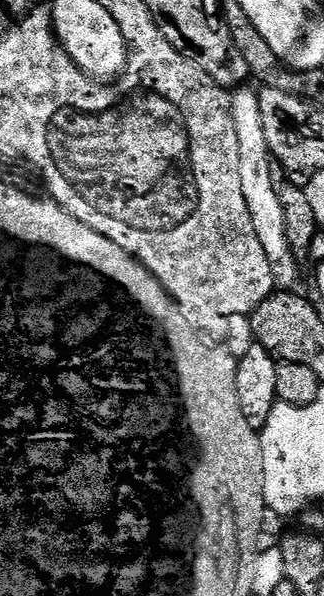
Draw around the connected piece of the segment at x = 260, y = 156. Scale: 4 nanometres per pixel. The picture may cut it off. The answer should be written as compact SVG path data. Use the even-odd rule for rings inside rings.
M241 87L232 94L235 132L239 134L239 175L243 182L243 199L247 199L247 211L251 211L251 223L255 223L255 235L267 251L267 263L271 263L274 286L281 291L293 291L297 285L299 259L291 251L285 234L283 203L275 195L275 183L271 183L271 167L275 164L269 148L267 135L263 135L263 115L259 115L258 90Z

